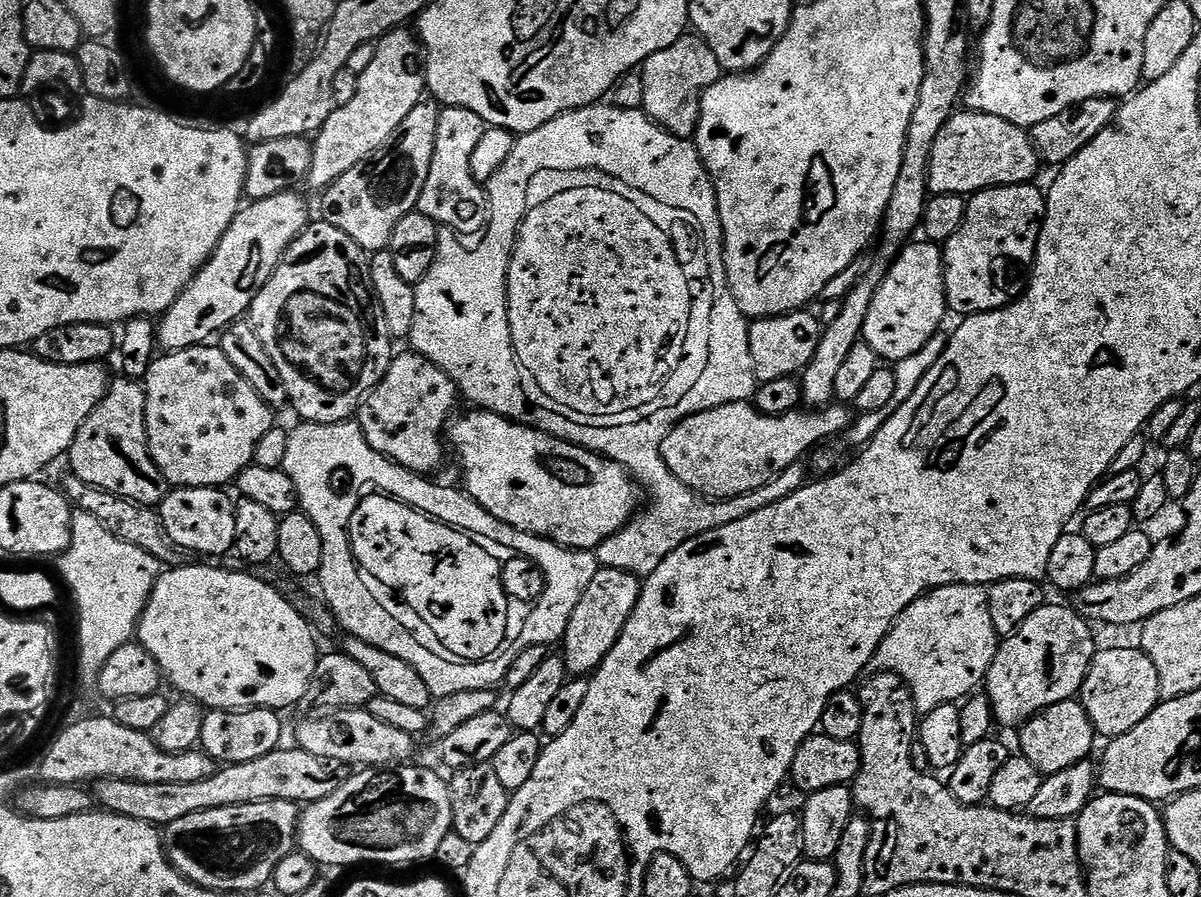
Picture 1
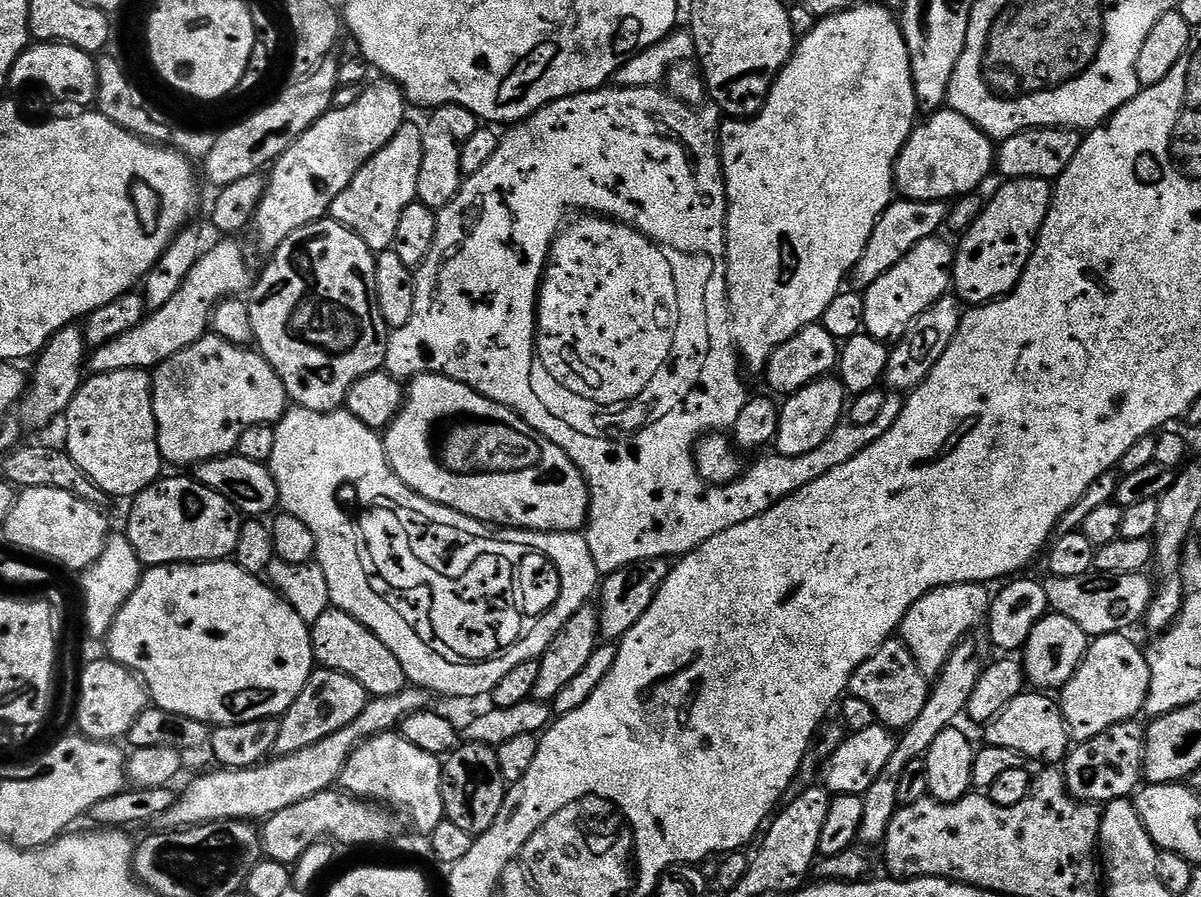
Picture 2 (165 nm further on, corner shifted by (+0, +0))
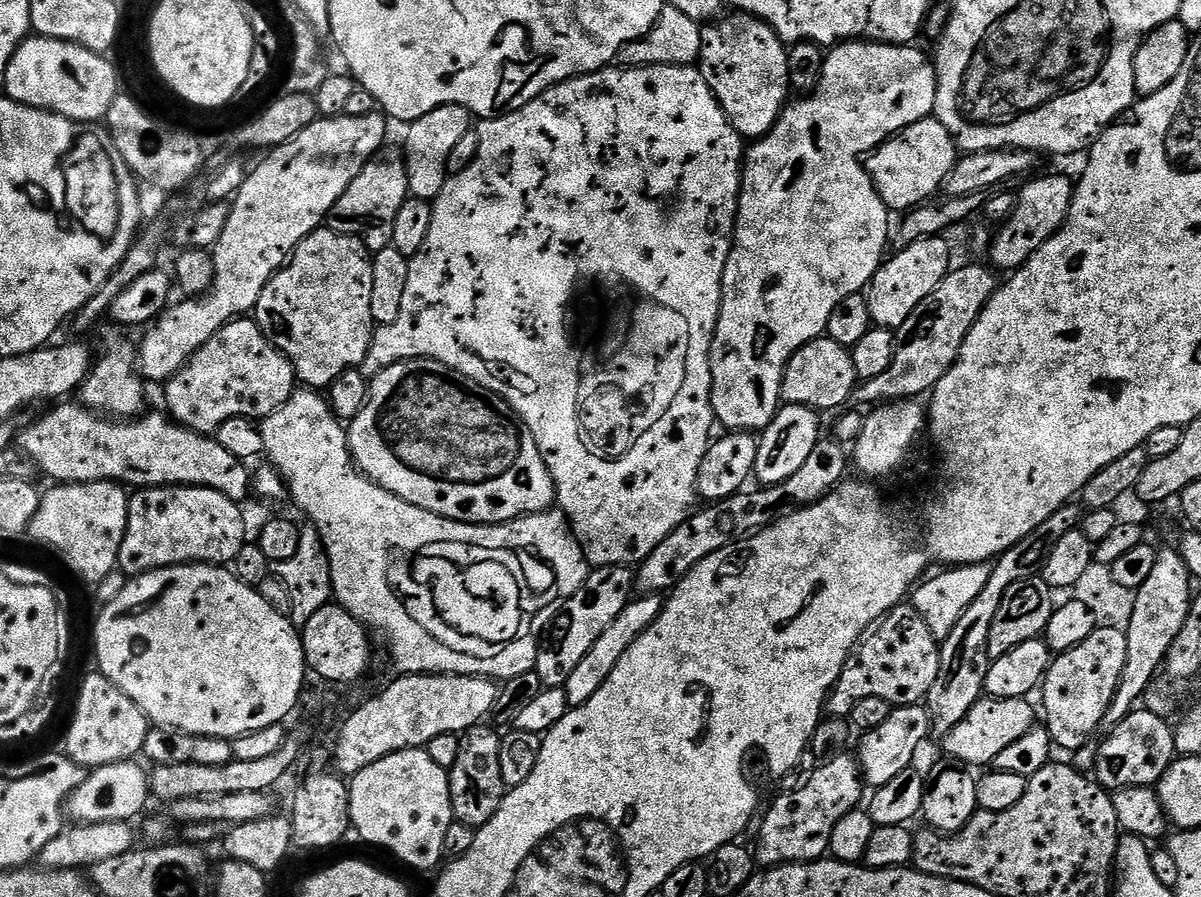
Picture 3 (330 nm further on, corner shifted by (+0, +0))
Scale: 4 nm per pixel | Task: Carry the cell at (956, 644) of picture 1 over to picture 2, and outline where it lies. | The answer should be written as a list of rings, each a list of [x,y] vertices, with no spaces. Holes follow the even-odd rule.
[[[946,584],[927,592],[922,599],[914,602],[898,629],[899,639],[914,654],[914,662],[929,678],[940,675],[951,652],[969,635],[971,628],[985,623],[990,607],[990,592],[983,584]]]

